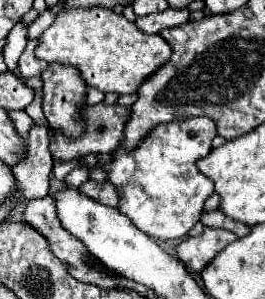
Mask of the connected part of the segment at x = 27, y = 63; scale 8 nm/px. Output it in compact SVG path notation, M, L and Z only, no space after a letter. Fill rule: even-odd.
M35 40L27 42L22 62L18 62L19 71L24 78L39 76L47 68L47 64L43 64L43 60L35 60L35 54L33 54L35 52L35 44L37 44Z

